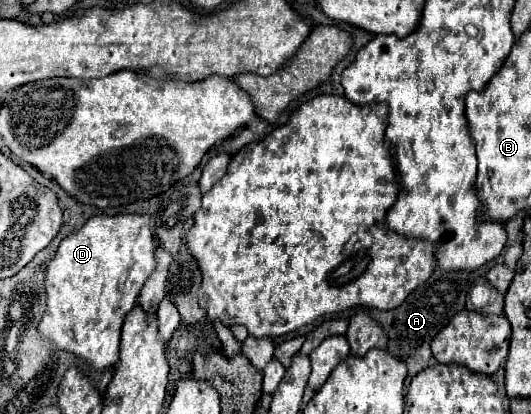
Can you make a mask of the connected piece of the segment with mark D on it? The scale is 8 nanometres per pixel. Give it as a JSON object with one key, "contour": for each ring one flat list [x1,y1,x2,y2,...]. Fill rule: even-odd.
{"contour":[[92,216,78,232,62,240,56,256,48,262,44,272,46,290,46,312,38,324,38,334,42,340,52,344,56,350,64,350,76,358,90,364,92,370,102,372,118,362,120,328,124,318,134,310,140,290,144,288,150,272,154,270,154,236,150,230,148,216],[82,332,96,332,96,346]]}

